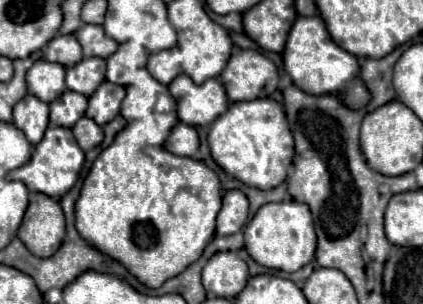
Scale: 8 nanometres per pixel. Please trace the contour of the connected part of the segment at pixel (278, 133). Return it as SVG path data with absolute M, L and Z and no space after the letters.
M271 98L235 102L221 114L207 134L213 160L233 178L247 186L269 190L279 186L287 178L287 168L293 160L293 136L285 120L281 104Z

